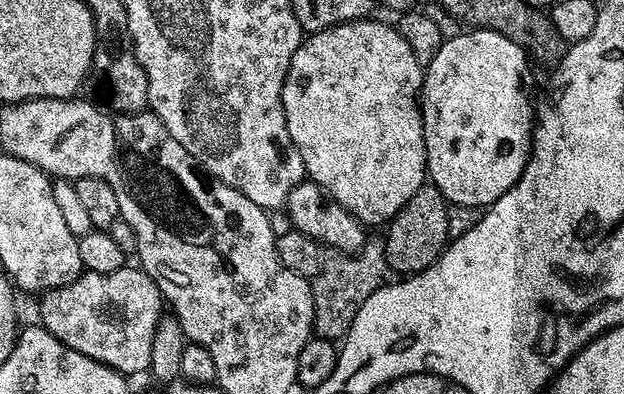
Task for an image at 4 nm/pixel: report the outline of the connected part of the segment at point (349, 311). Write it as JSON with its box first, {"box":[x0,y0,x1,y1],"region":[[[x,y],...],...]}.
{"box":[312,240,390,339],"region":[[[366,240],[363,248],[352,255],[333,255],[322,264],[316,277],[312,278],[313,287],[313,327],[318,337],[341,339],[349,332],[349,325],[355,319],[359,307],[386,284],[385,273],[390,272],[385,262],[384,240]]]}

